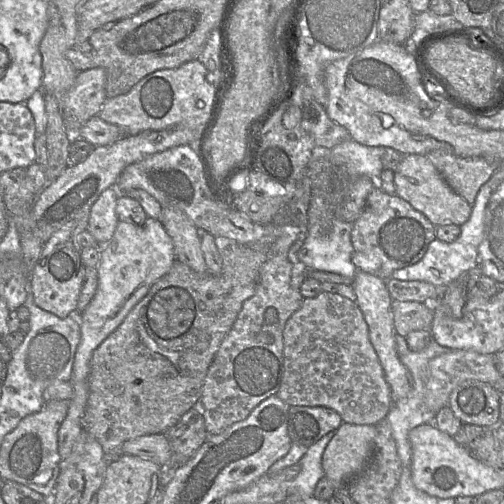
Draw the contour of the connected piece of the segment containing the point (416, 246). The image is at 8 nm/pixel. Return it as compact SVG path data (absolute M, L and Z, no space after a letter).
M375 181L375 187L367 198L362 214L353 223L351 231L352 262L357 270L387 280L393 271L415 264L424 256L429 244L436 238L435 230L436 226L426 216L397 195L389 195L383 192Z

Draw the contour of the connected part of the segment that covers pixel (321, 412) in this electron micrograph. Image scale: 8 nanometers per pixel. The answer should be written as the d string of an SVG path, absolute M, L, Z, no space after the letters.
M290 406L288 433L292 442L309 448L327 433L336 431L342 422L341 416L328 407Z

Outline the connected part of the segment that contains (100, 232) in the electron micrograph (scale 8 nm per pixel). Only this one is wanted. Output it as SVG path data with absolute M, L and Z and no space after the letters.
M116 187L105 189L90 210L87 229L99 244L108 243L115 232L119 219L116 204L120 192Z

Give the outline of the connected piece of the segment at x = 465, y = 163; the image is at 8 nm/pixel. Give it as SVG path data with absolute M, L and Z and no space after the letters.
M434 150L425 156L448 186L471 206L481 186L489 180L500 164L481 157L463 158L444 150Z

